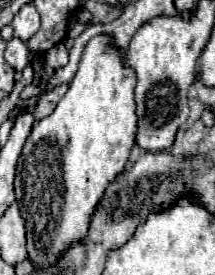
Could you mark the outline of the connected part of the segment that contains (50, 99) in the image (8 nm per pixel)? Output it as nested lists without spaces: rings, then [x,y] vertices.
[[[60,85],[60,87],[56,87],[56,89],[44,93],[44,95],[40,97],[40,101],[36,103],[34,117],[36,117],[38,121],[44,119],[44,117],[48,117],[48,115],[54,111],[54,107],[58,105],[58,101],[62,99],[62,95],[64,95],[66,91],[68,91],[68,85]]]

